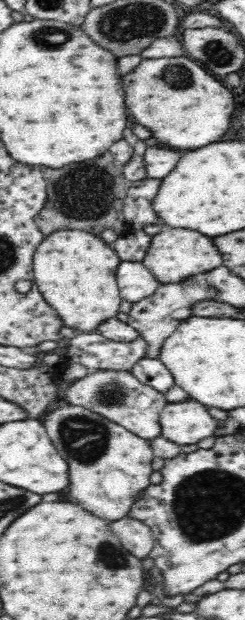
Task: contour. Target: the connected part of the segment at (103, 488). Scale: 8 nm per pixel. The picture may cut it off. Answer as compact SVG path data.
M63 403L41 414L53 445L71 467L71 499L85 511L101 519L121 519L128 515L135 493L149 484L154 458L148 439L110 421L105 416L77 404Z

